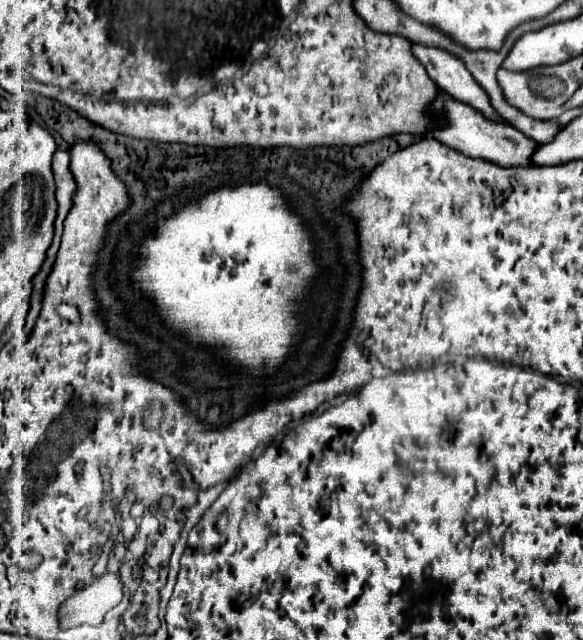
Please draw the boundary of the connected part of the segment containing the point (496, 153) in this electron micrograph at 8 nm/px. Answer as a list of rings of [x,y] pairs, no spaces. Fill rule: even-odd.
[[[441,92],[435,98],[431,110],[435,114],[443,112],[447,116],[447,126],[441,128],[441,130],[435,130],[431,134],[437,140],[445,142],[447,146],[453,146],[455,150],[461,150],[465,156],[481,158],[481,160],[487,160],[487,162],[493,162],[493,164],[499,164],[499,166],[533,166],[531,158],[533,158],[535,150],[539,148],[539,144],[533,138],[519,132],[517,128],[513,128],[505,122],[491,122],[483,114],[473,110],[471,106],[449,98],[445,92]]]

